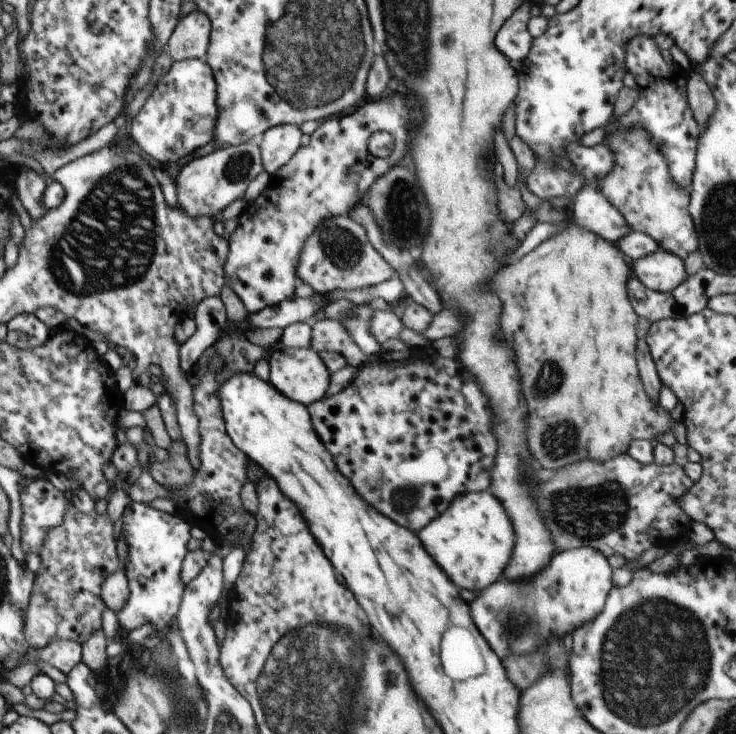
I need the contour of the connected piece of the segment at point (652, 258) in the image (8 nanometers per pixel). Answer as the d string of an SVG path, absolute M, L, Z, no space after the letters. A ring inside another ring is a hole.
M662 248L635 260L632 272L644 286L661 293L673 291L687 279L684 261Z

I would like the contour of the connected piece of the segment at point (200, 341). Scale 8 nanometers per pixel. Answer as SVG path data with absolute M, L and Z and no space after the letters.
M220 295L208 297L197 304L193 320L196 331L184 344L179 346L180 366L184 372L190 372L204 351L211 347L227 330L224 301Z

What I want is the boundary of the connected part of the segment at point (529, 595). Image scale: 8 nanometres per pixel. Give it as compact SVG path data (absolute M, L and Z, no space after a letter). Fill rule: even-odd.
M592 547L566 550L554 556L550 568L524 582L500 580L486 588L470 602L470 614L496 656L504 660L508 654L528 654L538 650L551 637L562 639L576 628L594 620L604 608L612 588L612 567L608 559ZM540 606L540 608L532 608ZM504 630L504 642L502 642Z

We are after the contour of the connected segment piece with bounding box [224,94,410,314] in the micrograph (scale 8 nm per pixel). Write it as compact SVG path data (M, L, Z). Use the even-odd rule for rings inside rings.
M392 94L384 100L376 98L367 101L352 114L320 122L311 134L310 143L301 146L282 168L269 175L269 182L261 194L252 199L239 215L238 226L228 240L229 253L224 265L226 285L234 290L250 314L256 314L266 307L274 307L295 296L299 283L297 266L303 244L323 220L348 215L365 200L370 187L406 156L410 144L408 118L410 108L400 94ZM377 130L388 131L395 137L395 149L386 158L375 157L368 151L368 138Z

